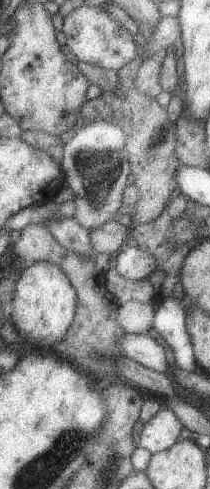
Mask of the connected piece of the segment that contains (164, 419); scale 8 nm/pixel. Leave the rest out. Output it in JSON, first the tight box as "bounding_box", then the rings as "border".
{"bounding_box":[137,406,182,454],"border":[[[163,406],[155,416],[146,420],[142,424],[137,446],[150,454],[170,448],[182,430],[182,424],[178,422],[178,418],[172,412],[173,410]]]}

